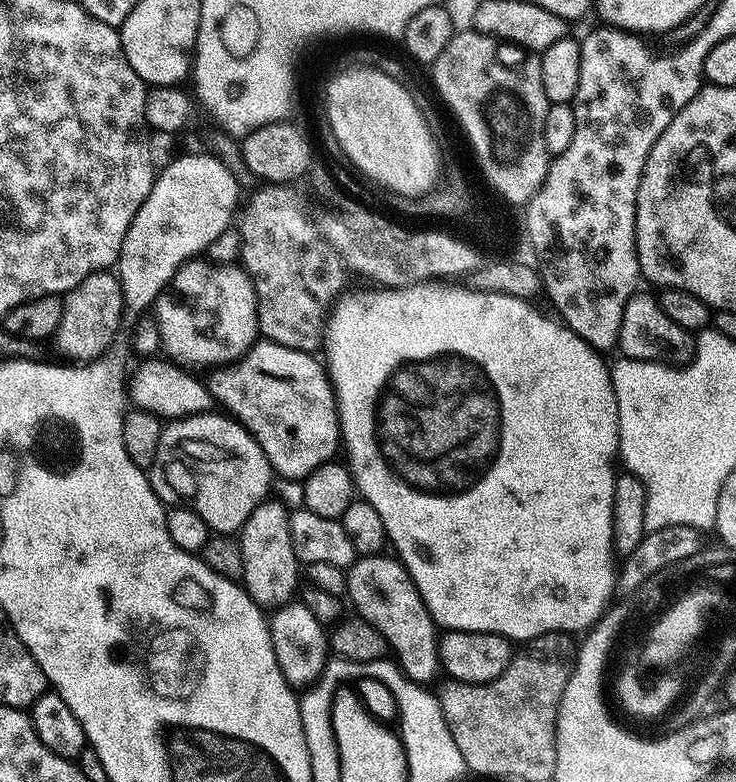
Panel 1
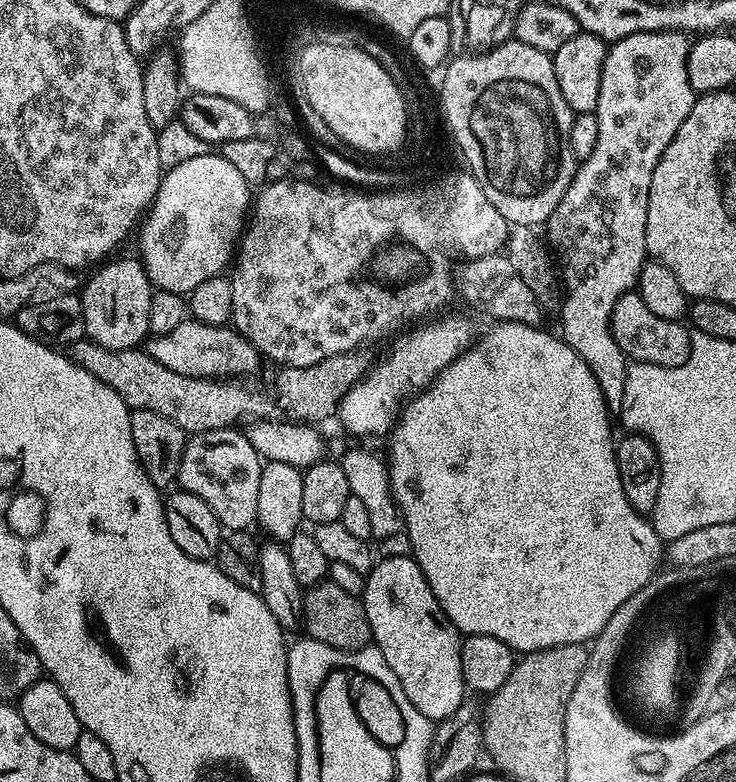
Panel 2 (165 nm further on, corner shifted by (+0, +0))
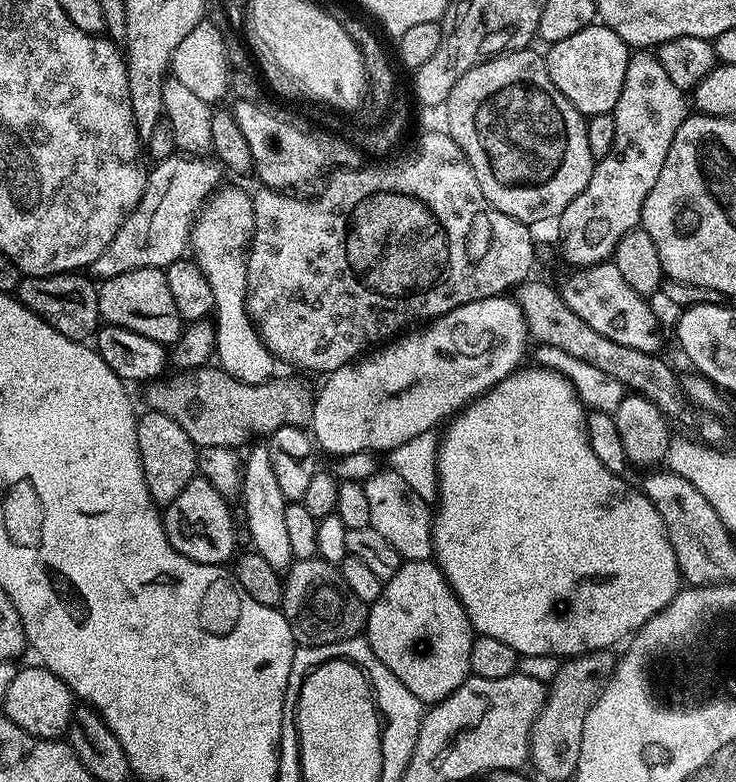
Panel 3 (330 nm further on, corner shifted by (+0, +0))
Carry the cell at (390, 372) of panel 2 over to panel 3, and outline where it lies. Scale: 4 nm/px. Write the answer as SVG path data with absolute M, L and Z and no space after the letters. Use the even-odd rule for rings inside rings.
M504 294L459 304L447 314L433 317L421 328L393 339L325 377L324 386L313 399L310 423L315 443L321 451L326 450L330 456L360 452L382 454L420 433L431 431L440 419L451 417L464 404L515 371L521 365L528 343L524 315L515 299Z

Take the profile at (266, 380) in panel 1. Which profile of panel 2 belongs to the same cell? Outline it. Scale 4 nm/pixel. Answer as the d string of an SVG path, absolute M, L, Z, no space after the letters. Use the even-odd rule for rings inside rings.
M189 318L174 330L152 340L150 353L154 359L177 374L211 378L248 378L262 362L255 345L231 326L202 324Z

